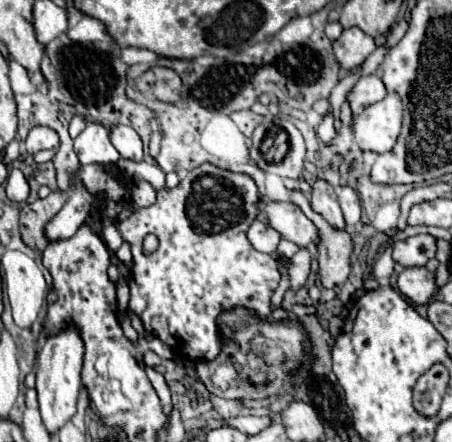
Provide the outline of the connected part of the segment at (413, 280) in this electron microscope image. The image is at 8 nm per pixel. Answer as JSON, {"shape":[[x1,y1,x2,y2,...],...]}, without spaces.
{"shape":[[404,268,398,274,398,290,414,304,428,304,432,294,436,292,434,274,424,268]]}

